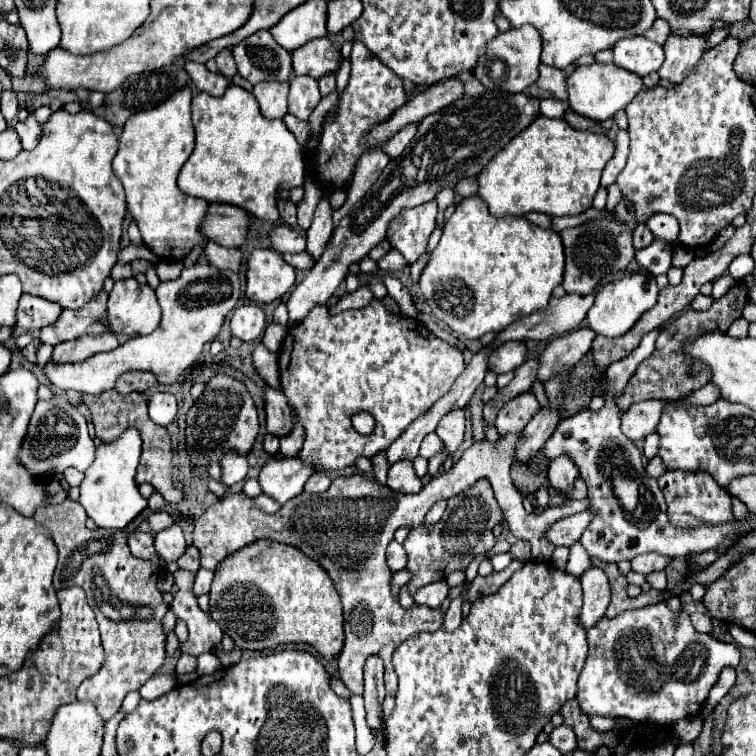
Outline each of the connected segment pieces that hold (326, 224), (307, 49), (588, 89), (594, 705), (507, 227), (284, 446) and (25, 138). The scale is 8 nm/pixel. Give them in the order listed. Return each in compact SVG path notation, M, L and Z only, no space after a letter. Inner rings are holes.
M320 199L316 213L314 213L314 221L310 225L310 229L306 231L306 249L308 253L312 253L312 257L318 261L320 255L324 253L326 241L332 233L332 207L328 203L328 199Z
M328 37L308 41L292 53L292 75L310 75L320 79L322 75L336 71L340 63L340 51Z
M594 63L588 67L576 67L576 71L568 77L566 87L568 87L568 107L578 115L596 121L610 119L616 111L630 105L630 101L634 101L634 97L644 89L640 77L614 63L612 65Z
M664 603L646 605L620 613L618 617L602 617L588 631L588 659L578 679L580 711L586 717L628 717L632 721L650 721L654 725L672 725L684 717L698 715L722 667L738 667L740 651L736 645L722 643L708 633L692 627L686 611L674 613Z
M474 195L458 203L454 215L442 229L442 239L432 251L428 265L420 277L420 291L436 319L444 321L452 331L466 339L480 339L486 333L500 333L516 319L546 309L552 291L564 277L564 247L560 235L552 229L542 229L524 217L492 217L484 201Z
M296 427L290 435L280 439L280 455L284 455L284 457L298 457L298 451L302 447L302 439L304 439L302 427Z
M30 115L26 121L18 121L14 131L20 137L22 149L34 149L40 141L40 133L42 133L42 125L34 119L34 115Z

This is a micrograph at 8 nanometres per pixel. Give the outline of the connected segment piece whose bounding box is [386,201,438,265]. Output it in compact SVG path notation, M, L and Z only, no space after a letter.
M430 201L426 205L418 205L414 209L404 211L388 225L386 237L390 245L394 249L400 249L400 253L410 265L424 253L428 245L428 237L436 223L436 211L436 201Z

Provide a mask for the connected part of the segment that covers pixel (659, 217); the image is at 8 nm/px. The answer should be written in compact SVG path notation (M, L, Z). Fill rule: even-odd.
M656 213L654 217L646 219L646 227L652 231L652 235L656 239L664 239L673 243L678 240L679 223L674 217L670 217L670 215Z

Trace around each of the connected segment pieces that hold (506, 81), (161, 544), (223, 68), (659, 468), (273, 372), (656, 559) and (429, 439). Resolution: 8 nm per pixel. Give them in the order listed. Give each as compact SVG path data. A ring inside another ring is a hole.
M522 25L520 29L510 29L506 33L498 33L490 45L486 47L486 55L480 57L478 65L474 67L474 77L486 87L486 89L506 89L508 93L522 93L526 91L534 81L538 81L538 65L540 65L540 51L542 51L542 37L536 27ZM502 61L504 71L500 77L492 77L490 63Z
M176 523L166 527L166 529L162 529L160 533L154 535L154 547L156 547L156 553L162 559L176 561L186 549L186 541L184 541L182 529Z
M222 49L222 53L218 53L218 57L214 57L216 65L218 65L218 71L232 79L236 75L236 63L234 63L234 57L232 57L232 51L230 49Z
M656 455L654 459L650 459L650 463L646 465L646 473L650 475L650 477L660 477L660 473L664 473L666 471L666 465L664 465L664 461Z
M258 345L252 353L252 361L254 367L258 371L258 375L268 383L280 389L280 379L278 379L278 355L270 353L266 347Z
M644 553L644 555L634 557L630 561L630 565L632 565L634 573L648 575L648 573L654 573L654 571L662 571L668 565L668 557L658 555L658 553Z
M428 433L428 435L424 437L422 445L420 445L420 455L422 455L424 459L432 459L434 455L442 453L442 449L444 449L444 443L438 439L438 435L436 435L436 433Z

